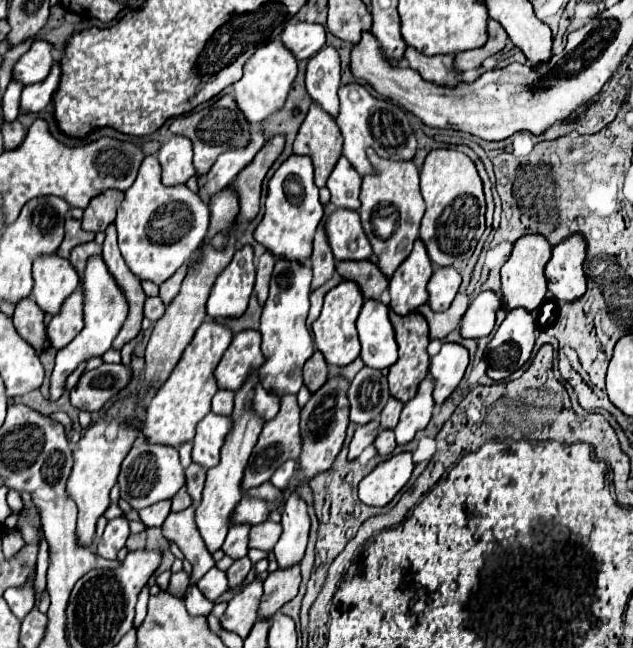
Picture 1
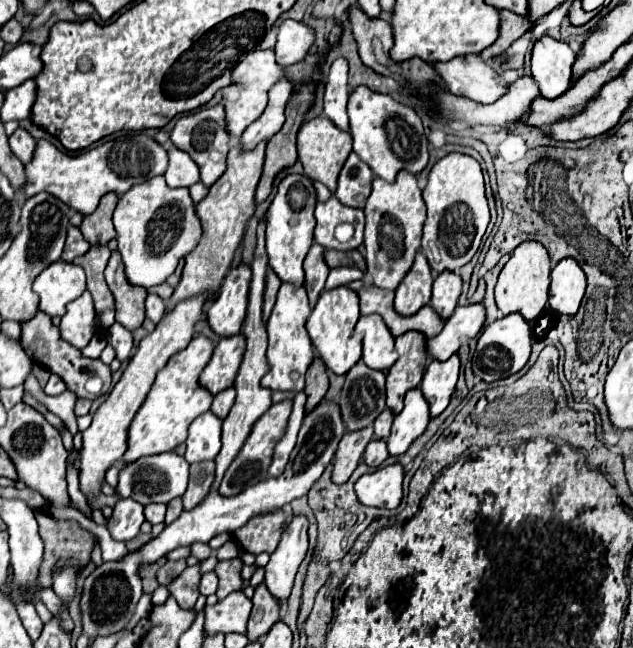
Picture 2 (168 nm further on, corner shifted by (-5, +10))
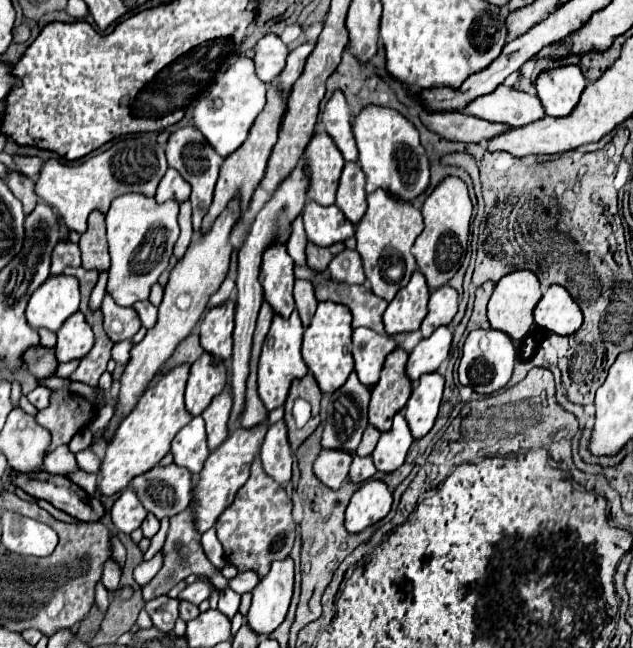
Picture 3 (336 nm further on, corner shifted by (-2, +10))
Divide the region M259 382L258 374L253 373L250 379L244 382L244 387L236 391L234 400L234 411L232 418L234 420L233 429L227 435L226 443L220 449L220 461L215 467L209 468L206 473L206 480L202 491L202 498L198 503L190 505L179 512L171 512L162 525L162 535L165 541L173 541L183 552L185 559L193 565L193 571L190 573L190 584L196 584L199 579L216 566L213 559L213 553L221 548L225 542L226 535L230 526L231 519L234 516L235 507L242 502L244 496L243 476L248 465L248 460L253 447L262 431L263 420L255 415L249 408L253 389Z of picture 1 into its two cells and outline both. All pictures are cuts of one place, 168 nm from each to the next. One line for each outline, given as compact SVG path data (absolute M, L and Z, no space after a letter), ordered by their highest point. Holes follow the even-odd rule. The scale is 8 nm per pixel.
M253 373L250 379L244 382L244 387L236 391L232 414L234 420L233 429L227 435L226 443L220 449L219 463L215 467L209 468L206 473L202 498L198 506L196 506L195 524L201 534L201 538L203 538L203 542L207 546L207 550L212 554L220 549L223 542L225 542L227 532L232 526L231 519L234 516L235 507L242 502L242 497L244 496L243 476L245 476L248 460L264 424L263 420L249 408L253 389L258 382L258 374Z
M196 505L179 512L171 512L162 525L162 535L165 541L173 541L183 552L185 559L193 565L190 573L190 584L196 584L199 579L216 566L212 553L207 550L203 538L195 524Z

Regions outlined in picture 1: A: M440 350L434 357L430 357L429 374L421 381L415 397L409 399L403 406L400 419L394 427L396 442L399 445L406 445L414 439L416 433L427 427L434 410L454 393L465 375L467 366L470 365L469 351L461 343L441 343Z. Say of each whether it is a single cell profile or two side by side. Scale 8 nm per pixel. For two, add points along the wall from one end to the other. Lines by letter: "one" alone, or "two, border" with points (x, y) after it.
A: two, border (429, 374), (434, 379), (432, 394), (434, 403), (437, 406)

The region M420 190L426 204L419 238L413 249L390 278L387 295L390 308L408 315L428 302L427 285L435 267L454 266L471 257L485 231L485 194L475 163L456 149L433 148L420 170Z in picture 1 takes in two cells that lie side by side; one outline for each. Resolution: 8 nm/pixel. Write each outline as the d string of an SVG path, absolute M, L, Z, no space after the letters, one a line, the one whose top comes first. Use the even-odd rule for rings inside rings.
M433 148L420 170L420 190L426 204L424 217L420 223L419 238L425 242L427 254L435 267L454 266L458 268L461 261L471 257L485 231L485 194L483 183L475 163L465 153L456 149Z
M415 240L413 249L403 262L396 268L390 278L387 295L390 308L399 315L408 315L420 305L428 302L427 285L434 271L425 242Z

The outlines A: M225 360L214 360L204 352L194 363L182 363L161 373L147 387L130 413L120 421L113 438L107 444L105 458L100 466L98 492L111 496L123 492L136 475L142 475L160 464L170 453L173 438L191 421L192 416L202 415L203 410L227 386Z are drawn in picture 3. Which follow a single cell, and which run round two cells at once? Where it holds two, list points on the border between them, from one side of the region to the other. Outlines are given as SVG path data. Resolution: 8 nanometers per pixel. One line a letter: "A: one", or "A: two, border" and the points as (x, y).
A: two, border (191, 364), (183, 393), (184, 406), (191, 416)

